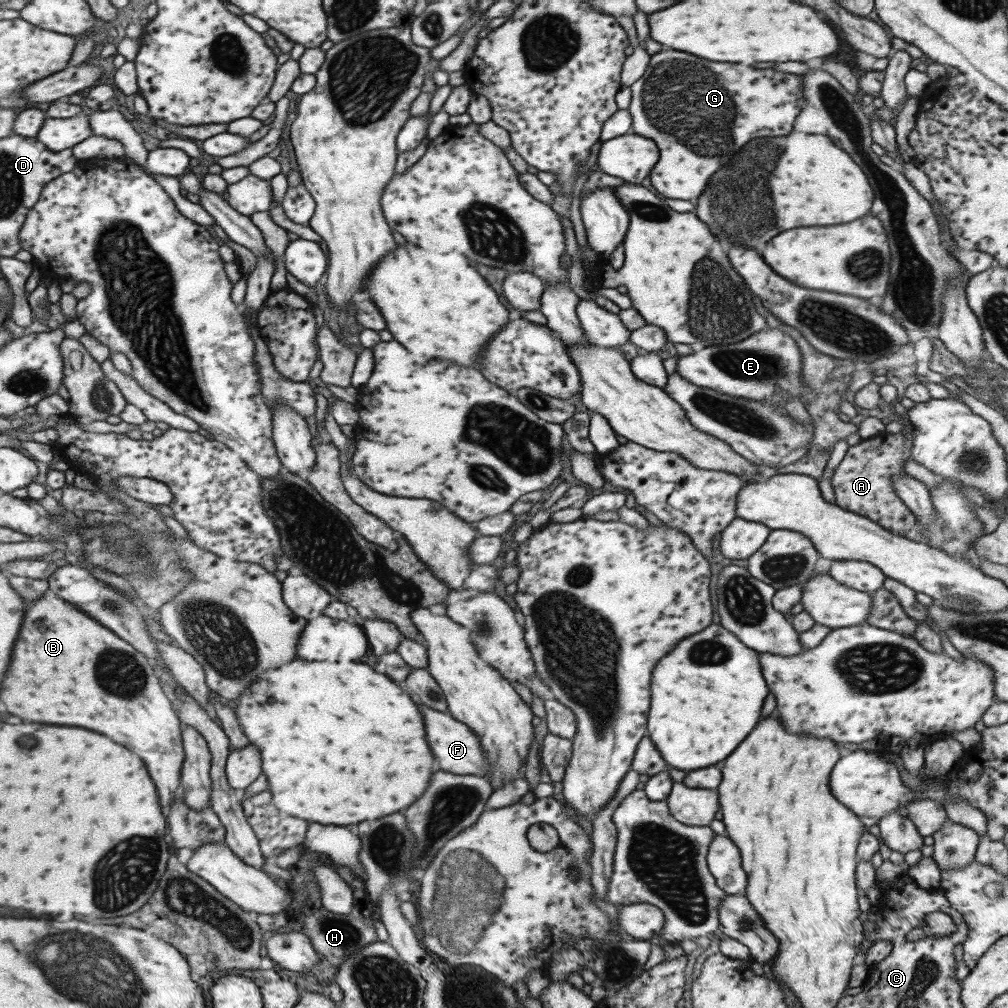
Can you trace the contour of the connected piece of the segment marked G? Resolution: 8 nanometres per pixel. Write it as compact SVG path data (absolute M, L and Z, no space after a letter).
M661 50L657 54L649 57L649 64L643 72L643 76L639 80L635 80L629 86L630 103L627 107L631 113L630 132L647 137L655 141L657 150L659 151L659 159L653 164L653 168L649 171L649 182L661 196L683 201L697 198L704 190L707 180L721 168L723 162L727 162L727 158L737 152L745 142L749 142L751 138L761 138L761 136L785 136L791 132L791 122L797 116L799 108L801 108L801 94L799 94L799 78L797 76L789 76L789 74L781 74L781 72L773 72L773 70L753 70L749 66L745 66L743 62L707 62L705 58L697 58L697 56L689 56L685 52L675 52L675 50Z

